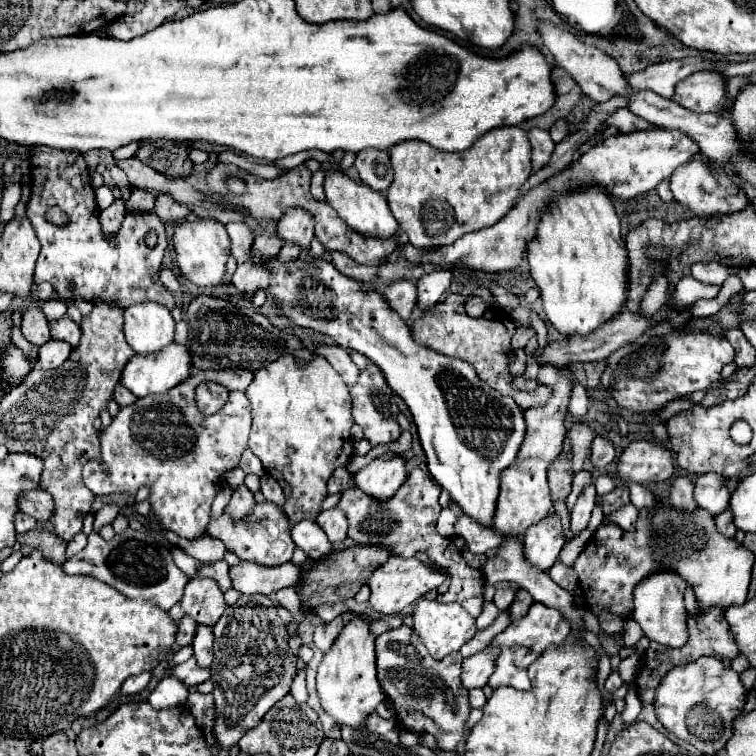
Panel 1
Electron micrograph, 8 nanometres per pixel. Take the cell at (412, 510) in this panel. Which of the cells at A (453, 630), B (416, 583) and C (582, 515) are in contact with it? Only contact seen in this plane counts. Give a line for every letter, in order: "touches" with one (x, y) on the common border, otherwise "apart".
A: touches (461, 606)
B: touches (402, 556)
C: apart

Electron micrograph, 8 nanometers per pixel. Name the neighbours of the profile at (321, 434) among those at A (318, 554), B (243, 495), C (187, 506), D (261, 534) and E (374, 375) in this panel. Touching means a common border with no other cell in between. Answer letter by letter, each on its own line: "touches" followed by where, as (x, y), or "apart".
A: touches (302, 520)
B: apart
C: touches (250, 408)
D: touches (286, 515)
E: touches (351, 405)

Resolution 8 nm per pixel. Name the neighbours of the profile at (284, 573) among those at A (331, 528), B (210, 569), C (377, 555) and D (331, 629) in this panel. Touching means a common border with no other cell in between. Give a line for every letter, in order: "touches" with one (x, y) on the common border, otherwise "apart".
A: apart
B: touches (230, 577)
C: touches (301, 578)
D: apart

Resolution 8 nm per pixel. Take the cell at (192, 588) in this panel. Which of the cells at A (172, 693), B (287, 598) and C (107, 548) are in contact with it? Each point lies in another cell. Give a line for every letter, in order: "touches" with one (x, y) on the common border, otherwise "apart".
A: apart
B: apart
C: touches (182, 591)

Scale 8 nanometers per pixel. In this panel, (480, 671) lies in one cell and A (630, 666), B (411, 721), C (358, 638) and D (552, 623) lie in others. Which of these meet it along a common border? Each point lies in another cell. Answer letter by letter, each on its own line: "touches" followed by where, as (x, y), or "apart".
A: apart
B: touches (460, 676)
C: apart
D: touches (495, 661)

